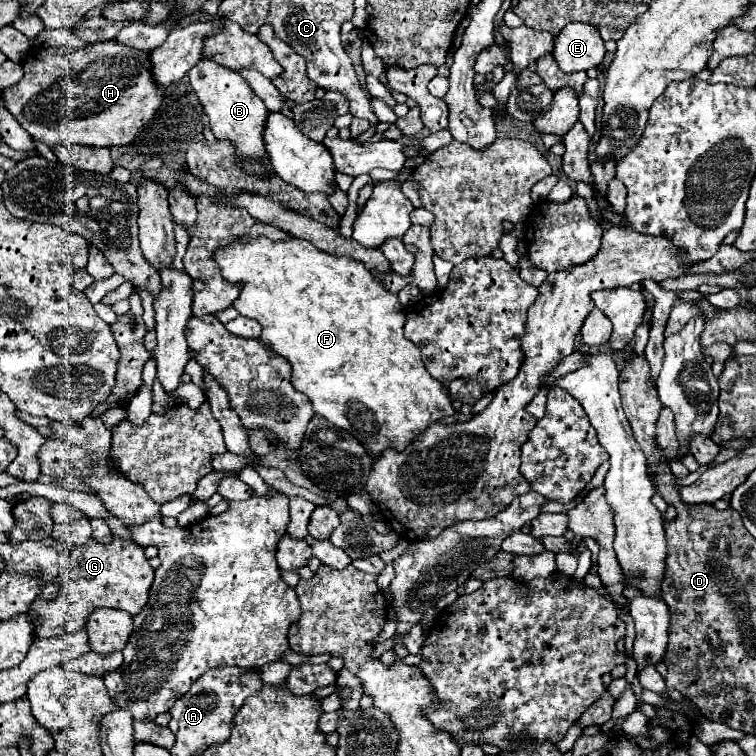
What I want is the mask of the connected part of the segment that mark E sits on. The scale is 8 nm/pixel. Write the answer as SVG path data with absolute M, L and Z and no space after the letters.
M569 23L555 37L551 55L565 73L587 71L603 61L605 45L597 27L587 23Z

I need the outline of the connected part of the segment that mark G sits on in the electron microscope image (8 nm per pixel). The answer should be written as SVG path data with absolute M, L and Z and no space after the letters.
M93 537L85 545L75 545L69 551L71 573L69 581L63 585L63 593L47 603L35 599L29 611L39 615L39 627L35 629L39 639L59 637L83 627L87 613L97 607L123 609L129 615L137 615L147 603L147 593L153 583L153 567L147 563L145 547L137 545L133 539L113 537L111 543L97 543Z

